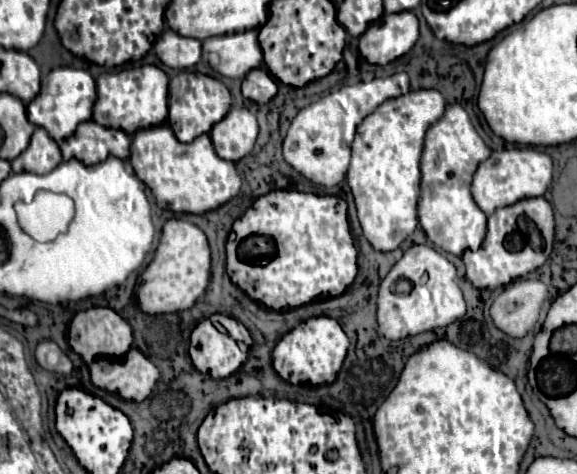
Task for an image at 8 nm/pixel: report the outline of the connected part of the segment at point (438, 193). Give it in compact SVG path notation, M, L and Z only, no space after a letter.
M447 105L445 115L433 123L425 135L425 149L421 157L421 199L419 225L425 229L431 243L445 253L463 255L465 249L477 251L487 231L487 217L471 197L471 179L479 163L491 155L491 149L477 135L461 105Z

